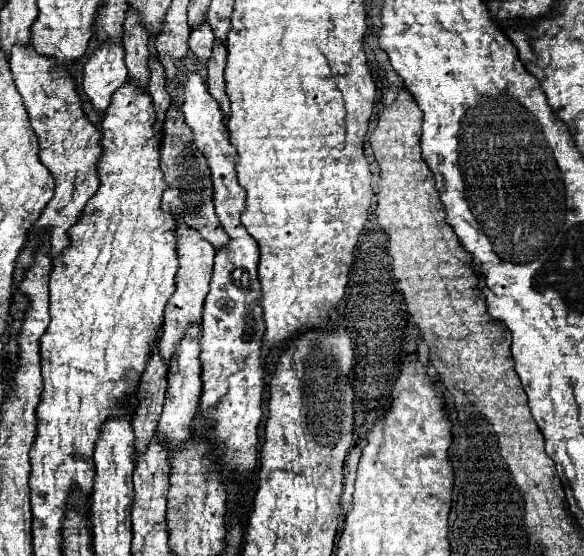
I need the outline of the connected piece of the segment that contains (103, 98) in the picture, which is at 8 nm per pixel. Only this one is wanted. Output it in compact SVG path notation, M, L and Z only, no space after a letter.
M105 41L105 43L97 45L97 49L93 51L93 55L85 63L85 69L83 69L83 91L91 99L95 111L99 111L99 113L105 113L105 109L109 107L113 91L121 83L127 81L127 67L125 67L123 57L125 57L125 49L123 49L121 43L117 43L117 41Z

